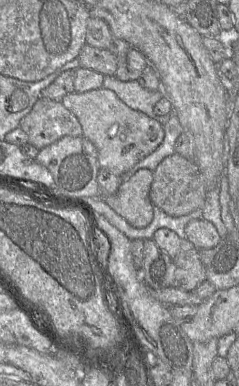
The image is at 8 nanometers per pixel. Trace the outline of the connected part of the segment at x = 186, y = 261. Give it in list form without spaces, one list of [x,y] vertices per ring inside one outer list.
[[[181,239],[181,246],[175,256],[175,272],[170,287],[184,291],[194,291],[206,280],[204,266],[200,260],[199,250],[187,239]]]

